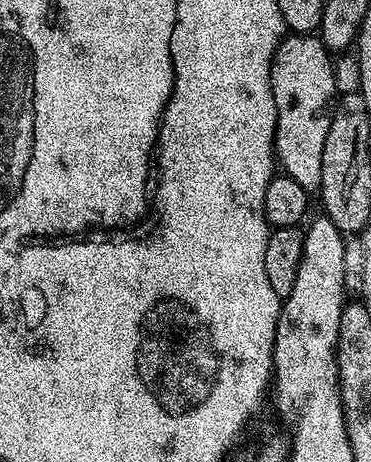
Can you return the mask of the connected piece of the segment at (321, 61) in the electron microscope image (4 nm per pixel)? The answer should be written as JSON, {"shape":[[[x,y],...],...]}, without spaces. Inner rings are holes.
{"shape":[[[287,34],[278,41],[270,63],[270,85],[276,102],[276,164],[285,175],[296,178],[296,182],[307,190],[317,189],[320,182],[324,142],[340,92],[334,77],[333,59],[335,57],[317,35]]]}

